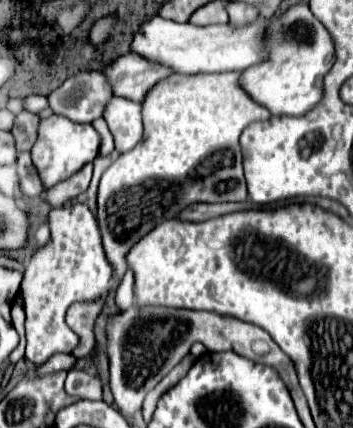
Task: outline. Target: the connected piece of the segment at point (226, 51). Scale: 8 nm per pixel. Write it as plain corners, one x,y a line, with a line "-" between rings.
152,16
150,20
142,22
138,32
132,38
130,52
142,56
148,62
160,64
170,68
178,74
200,74
200,72
230,72
230,70
244,70
260,60
266,58
262,36
264,36
266,22
256,22
238,30
232,30
228,24
224,26
194,26
194,24
180,24
172,20
164,20
160,16

